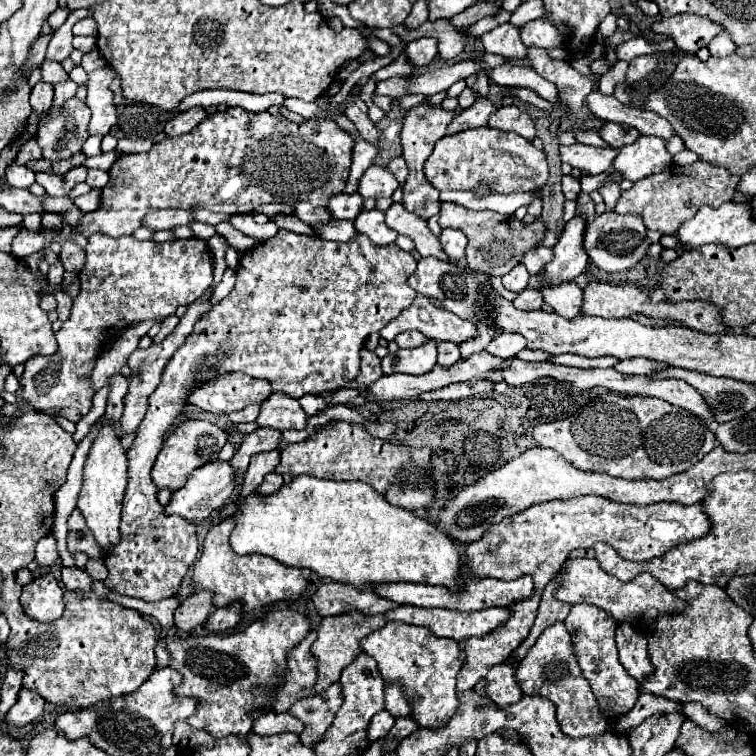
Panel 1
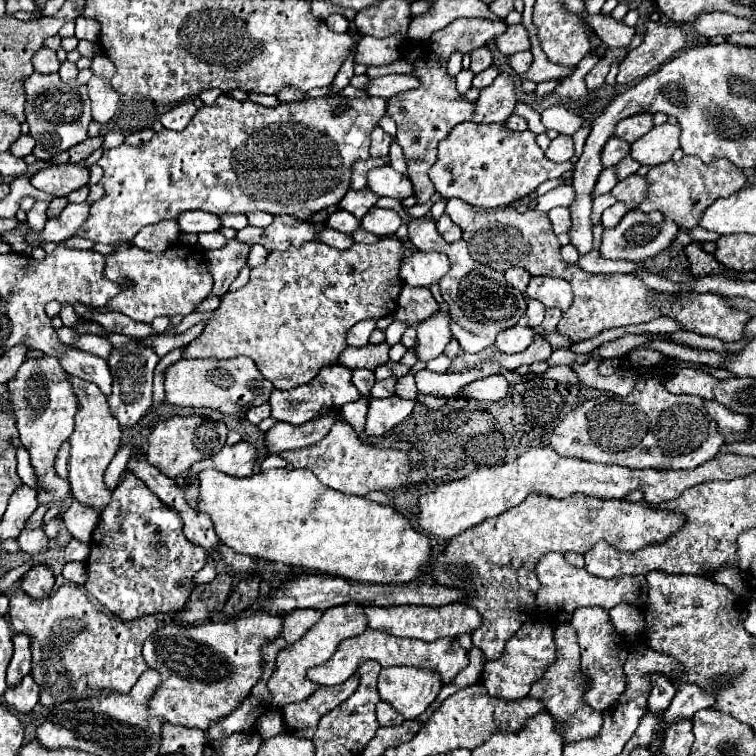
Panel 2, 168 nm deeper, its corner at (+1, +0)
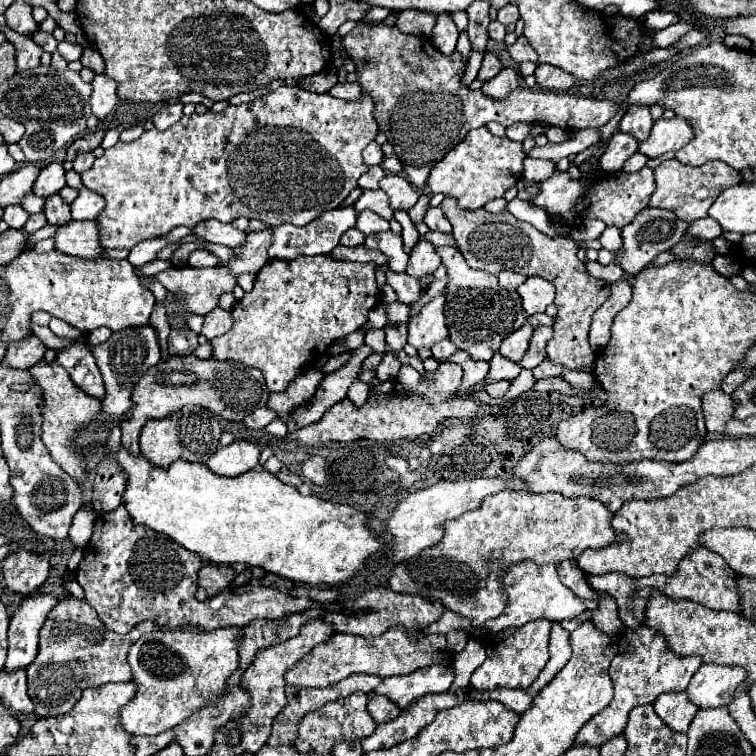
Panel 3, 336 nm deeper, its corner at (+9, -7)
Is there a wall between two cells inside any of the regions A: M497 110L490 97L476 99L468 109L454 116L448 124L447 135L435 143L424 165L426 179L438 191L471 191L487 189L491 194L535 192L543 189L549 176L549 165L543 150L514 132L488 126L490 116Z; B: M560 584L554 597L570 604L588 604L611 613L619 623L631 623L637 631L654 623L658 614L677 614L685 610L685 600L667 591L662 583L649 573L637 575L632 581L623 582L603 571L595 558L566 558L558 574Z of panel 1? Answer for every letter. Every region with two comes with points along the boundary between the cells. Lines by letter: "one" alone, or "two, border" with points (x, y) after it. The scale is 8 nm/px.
A: two, border (487, 126), (466, 128), (447, 135)
B: one

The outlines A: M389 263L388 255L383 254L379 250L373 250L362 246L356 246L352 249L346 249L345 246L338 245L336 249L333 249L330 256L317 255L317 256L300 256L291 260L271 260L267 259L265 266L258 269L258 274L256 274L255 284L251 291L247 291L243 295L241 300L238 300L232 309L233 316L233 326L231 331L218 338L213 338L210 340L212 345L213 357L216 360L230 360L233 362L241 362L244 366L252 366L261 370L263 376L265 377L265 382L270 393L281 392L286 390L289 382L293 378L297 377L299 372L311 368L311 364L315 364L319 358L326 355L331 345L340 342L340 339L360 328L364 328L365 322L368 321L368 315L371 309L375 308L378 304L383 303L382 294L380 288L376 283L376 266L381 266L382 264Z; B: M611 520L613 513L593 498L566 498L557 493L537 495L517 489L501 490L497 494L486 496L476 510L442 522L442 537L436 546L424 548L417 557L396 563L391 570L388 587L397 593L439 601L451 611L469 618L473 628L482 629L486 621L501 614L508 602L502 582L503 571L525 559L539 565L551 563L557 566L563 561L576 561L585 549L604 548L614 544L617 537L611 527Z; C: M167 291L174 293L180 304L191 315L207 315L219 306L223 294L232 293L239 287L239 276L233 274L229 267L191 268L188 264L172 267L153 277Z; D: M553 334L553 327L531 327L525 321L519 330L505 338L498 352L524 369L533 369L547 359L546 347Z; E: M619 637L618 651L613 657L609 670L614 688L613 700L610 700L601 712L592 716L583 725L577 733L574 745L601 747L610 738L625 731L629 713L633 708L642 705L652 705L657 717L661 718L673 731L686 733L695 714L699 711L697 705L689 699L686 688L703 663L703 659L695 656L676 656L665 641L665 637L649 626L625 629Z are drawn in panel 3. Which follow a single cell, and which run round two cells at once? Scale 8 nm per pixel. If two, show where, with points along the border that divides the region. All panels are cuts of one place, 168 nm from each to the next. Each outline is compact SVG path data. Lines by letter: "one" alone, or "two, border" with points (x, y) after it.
A: two, border (329, 256), (340, 260), (361, 263), (371, 262), (376, 265)
B: one
C: one
D: two, border (534, 327), (528, 348), (518, 362)
E: two, border (685, 690), (663, 691), (652, 704)

